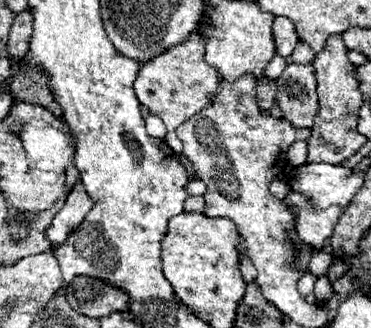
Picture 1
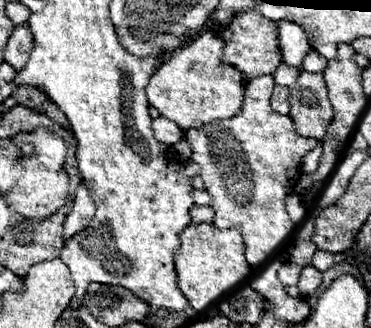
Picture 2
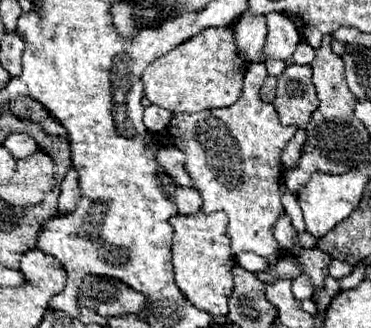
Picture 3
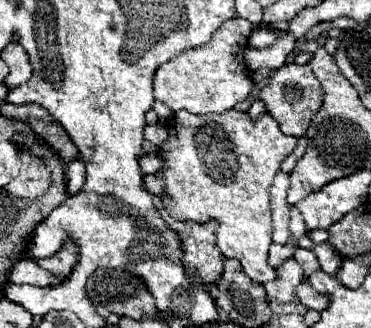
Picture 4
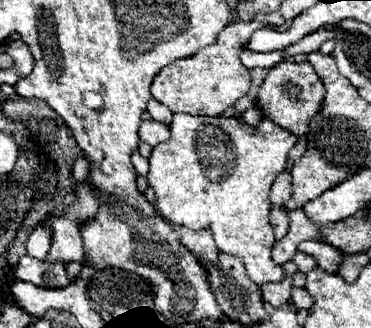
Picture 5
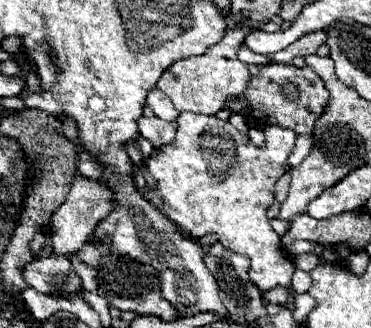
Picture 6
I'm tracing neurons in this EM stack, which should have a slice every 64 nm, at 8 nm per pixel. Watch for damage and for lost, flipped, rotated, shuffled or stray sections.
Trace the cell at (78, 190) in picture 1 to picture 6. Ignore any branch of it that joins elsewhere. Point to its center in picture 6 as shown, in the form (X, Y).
(91, 169)

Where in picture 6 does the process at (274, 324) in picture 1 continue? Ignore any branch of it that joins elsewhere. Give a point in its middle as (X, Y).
(243, 299)

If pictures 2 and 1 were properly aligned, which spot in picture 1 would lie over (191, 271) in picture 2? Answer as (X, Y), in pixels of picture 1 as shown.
(180, 260)

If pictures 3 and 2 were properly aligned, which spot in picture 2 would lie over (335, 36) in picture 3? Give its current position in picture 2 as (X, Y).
(349, 44)

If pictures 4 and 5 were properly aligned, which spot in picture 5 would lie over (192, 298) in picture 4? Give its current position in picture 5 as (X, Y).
(191, 302)

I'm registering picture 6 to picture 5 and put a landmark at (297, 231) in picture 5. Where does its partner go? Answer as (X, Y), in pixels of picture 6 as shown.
(297, 230)

